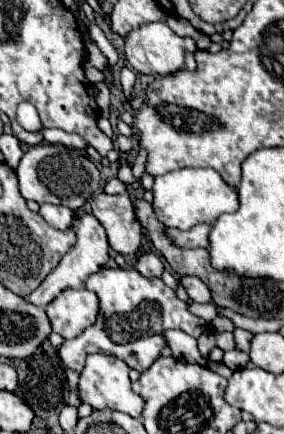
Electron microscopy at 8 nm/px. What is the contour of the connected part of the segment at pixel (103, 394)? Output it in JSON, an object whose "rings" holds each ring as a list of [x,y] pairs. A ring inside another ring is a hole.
{"rings":[[[91,354],[87,358],[87,364],[85,364],[85,368],[81,372],[81,378],[79,378],[81,400],[91,404],[95,410],[113,408],[113,410],[125,412],[133,418],[139,418],[141,410],[145,406],[145,400],[131,390],[129,370],[131,368],[125,366],[125,362],[121,362],[121,358],[113,358],[113,356],[105,356],[105,354]]]}

